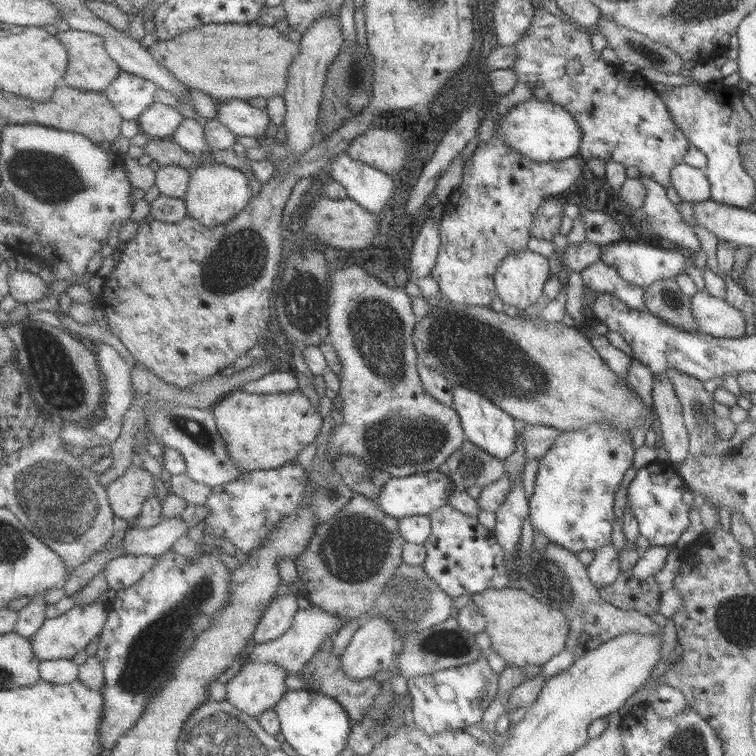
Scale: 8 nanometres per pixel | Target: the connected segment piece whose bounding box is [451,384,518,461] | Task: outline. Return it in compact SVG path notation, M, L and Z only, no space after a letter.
M453 384L452 386L453 411L460 416L460 424L464 430L465 439L474 446L481 448L497 460L505 460L515 450L515 438L518 435L518 423L508 416L501 408L497 407L491 399L485 395L469 390L464 386Z

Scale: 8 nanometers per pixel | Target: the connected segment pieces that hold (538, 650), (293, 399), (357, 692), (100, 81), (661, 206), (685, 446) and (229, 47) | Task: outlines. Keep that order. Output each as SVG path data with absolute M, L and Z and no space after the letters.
M510 585L502 589L485 589L470 594L470 600L482 614L485 627L482 631L489 639L488 650L494 650L507 666L525 664L544 665L554 654L565 647L568 619L560 610L539 602L534 596Z
M300 390L281 393L234 391L212 407L229 455L245 473L283 467L308 444L315 444L325 424L311 399Z
M329 637L314 656L314 659L302 668L302 671L310 676L309 689L316 691L332 698L337 699L348 711L348 715L354 722L360 721L365 713L374 705L377 696L383 692L383 682L375 681L373 678L364 678L357 680L346 675L342 665L342 656L334 653L336 637Z
M71 28L66 31L60 31L56 35L67 47L69 53L69 70L67 70L63 80L65 85L84 91L101 93L105 92L108 86L122 74L123 71L117 61L113 60L108 53L102 36Z
M641 174L638 179L646 190L641 214L647 217L655 239L667 238L677 247L688 248L691 254L696 254L700 245L693 228L683 222L677 208L667 199L665 187Z
M652 373L651 401L651 407L659 419L661 442L668 462L672 466L679 465L689 457L689 439L683 427L679 399L671 379L665 373Z
M211 23L208 25L196 26L195 28L186 30L183 34L176 36L175 38L170 38L169 40L158 39L153 42L148 49L153 54L154 58L162 65L165 66L177 79L179 79L183 84L186 84L190 88L197 90L202 90L207 94L210 94L214 99L219 102L229 100L230 98L242 98L246 101L257 100L258 96L264 99L271 98L273 96L284 96L285 91L288 87L289 82L289 72L291 72L291 64L295 62L295 58L301 52L300 43L295 43L289 40L287 35L283 35L283 32L279 32L276 27L270 27L268 25L262 25L260 23Z

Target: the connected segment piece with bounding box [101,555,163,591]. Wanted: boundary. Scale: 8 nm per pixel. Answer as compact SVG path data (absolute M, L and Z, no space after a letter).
M121 556L121 558L109 561L109 564L101 573L104 574L111 589L125 590L139 582L143 573L156 566L156 560L159 560L159 558L163 558L163 556Z

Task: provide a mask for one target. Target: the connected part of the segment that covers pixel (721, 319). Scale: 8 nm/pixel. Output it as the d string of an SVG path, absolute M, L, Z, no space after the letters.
M704 289L690 298L691 316L700 332L715 338L737 338L744 335L743 314L721 298L715 298Z

